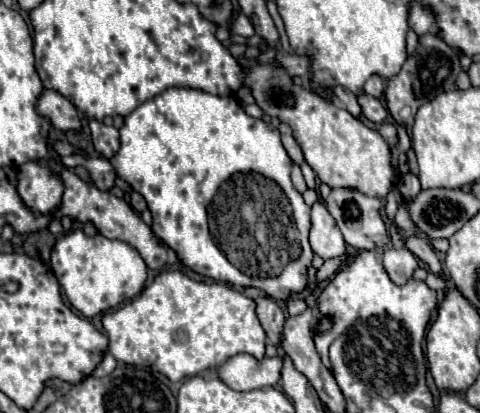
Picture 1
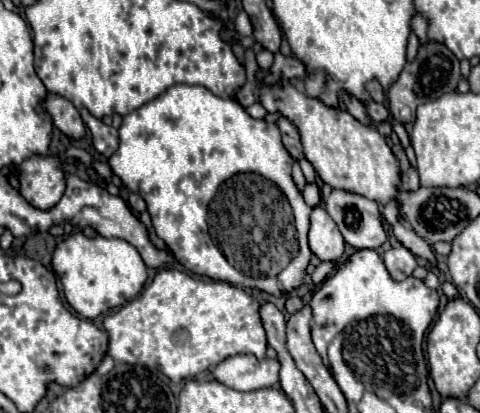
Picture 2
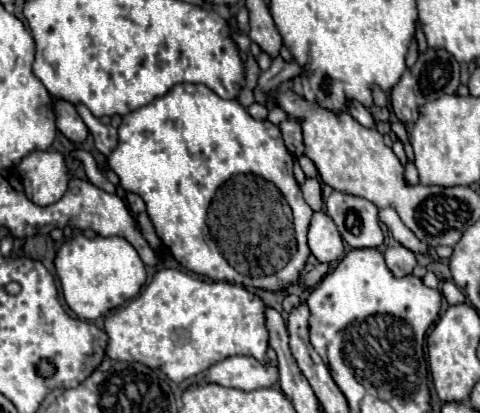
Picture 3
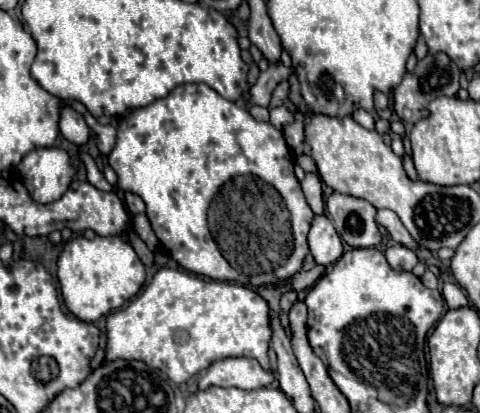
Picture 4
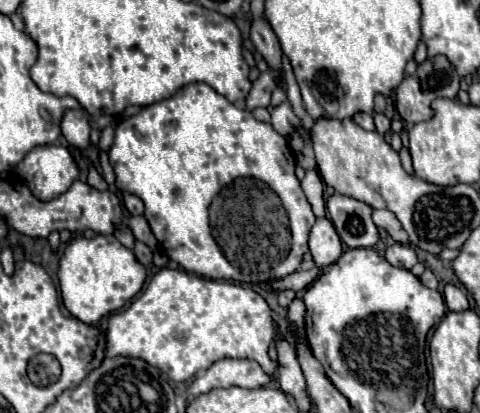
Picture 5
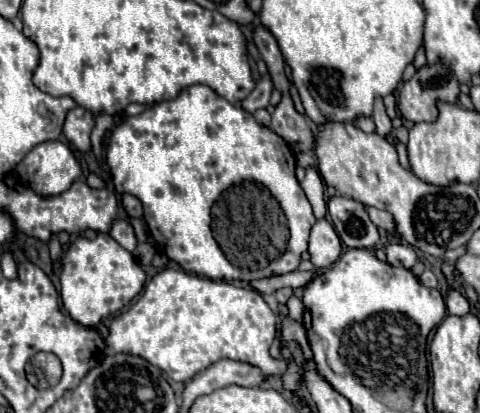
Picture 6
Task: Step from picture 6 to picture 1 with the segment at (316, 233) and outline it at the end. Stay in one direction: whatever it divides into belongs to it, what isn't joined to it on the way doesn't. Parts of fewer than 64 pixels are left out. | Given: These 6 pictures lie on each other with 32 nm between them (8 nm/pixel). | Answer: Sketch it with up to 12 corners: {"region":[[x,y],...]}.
{"region":[[322,202],[312,206],[310,246],[322,260],[346,252],[346,242]]}

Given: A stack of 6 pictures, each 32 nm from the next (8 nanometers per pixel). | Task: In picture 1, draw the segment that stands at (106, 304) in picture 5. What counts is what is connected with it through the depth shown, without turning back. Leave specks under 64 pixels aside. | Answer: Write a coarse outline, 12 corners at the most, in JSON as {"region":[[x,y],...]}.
{"region":[[82,230],[50,266],[86,318],[134,298],[146,264],[130,244]]}

